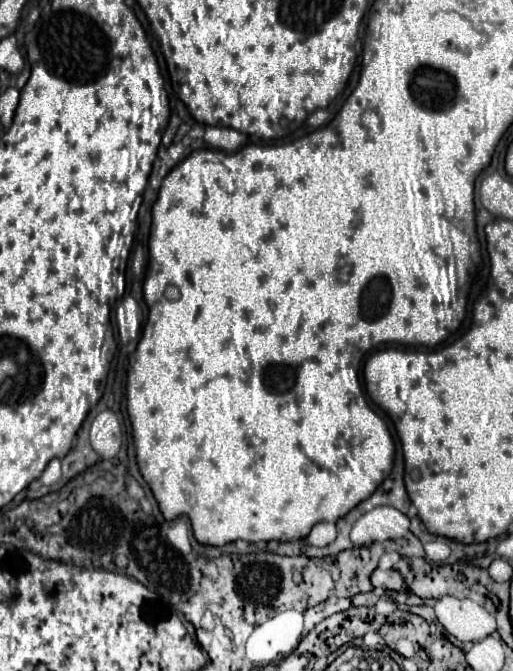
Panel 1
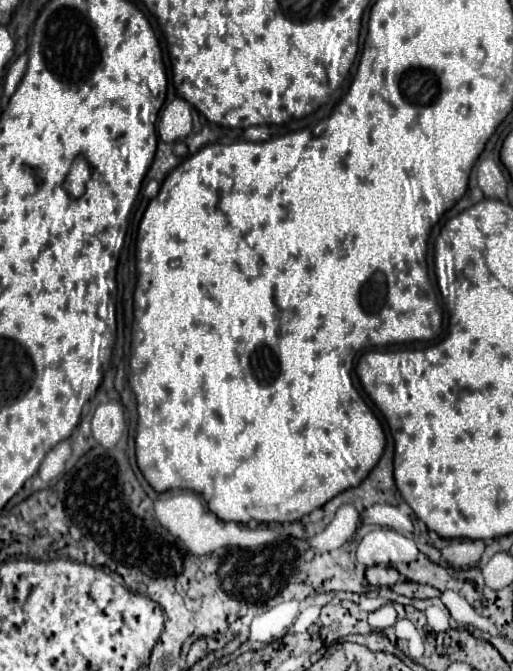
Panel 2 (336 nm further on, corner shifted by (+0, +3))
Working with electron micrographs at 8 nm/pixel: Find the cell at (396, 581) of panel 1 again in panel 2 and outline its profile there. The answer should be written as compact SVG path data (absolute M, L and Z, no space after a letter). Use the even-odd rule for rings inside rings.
M372 566L372 568L366 568L366 580L372 586L394 586L400 580L400 574L394 568Z

